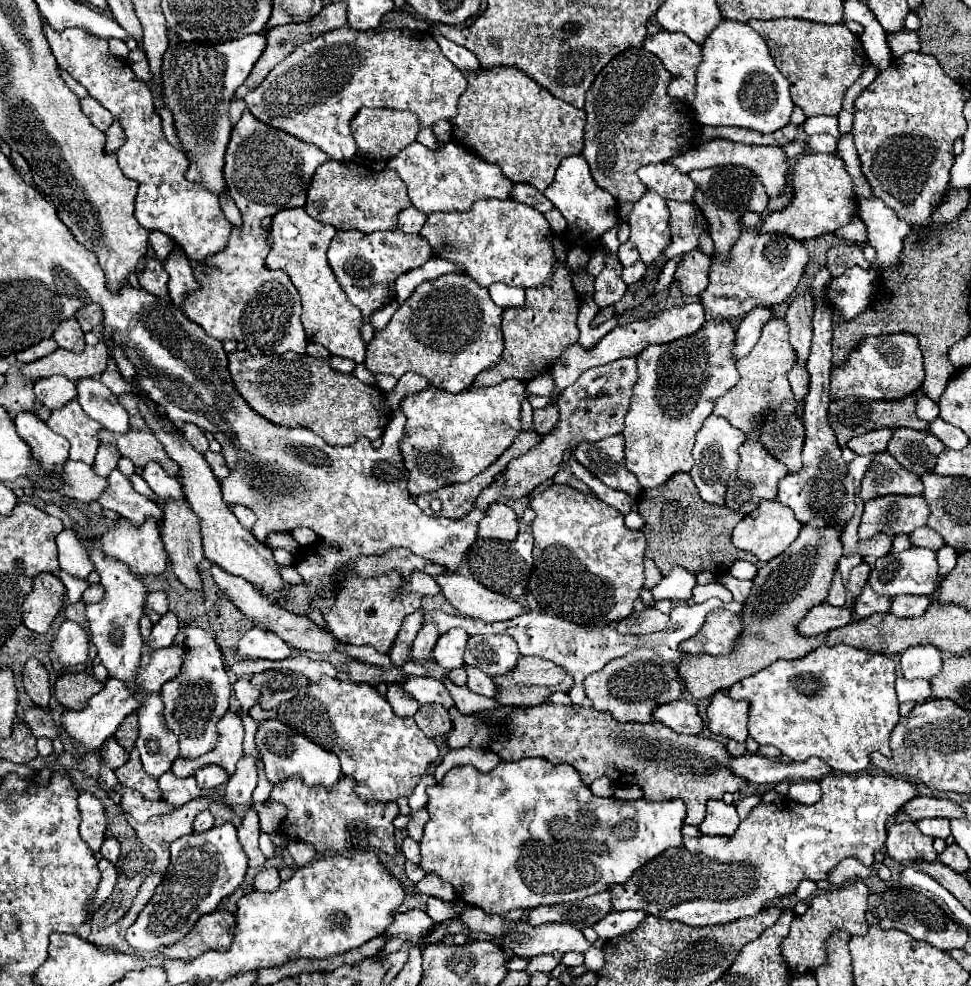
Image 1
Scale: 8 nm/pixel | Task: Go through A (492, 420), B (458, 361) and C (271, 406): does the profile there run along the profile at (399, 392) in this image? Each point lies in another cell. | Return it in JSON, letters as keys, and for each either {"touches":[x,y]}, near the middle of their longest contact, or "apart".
{"A":{"touches":[413,393]},"B":{"touches":[418,374]},"C":{"touches":[385,404]}}

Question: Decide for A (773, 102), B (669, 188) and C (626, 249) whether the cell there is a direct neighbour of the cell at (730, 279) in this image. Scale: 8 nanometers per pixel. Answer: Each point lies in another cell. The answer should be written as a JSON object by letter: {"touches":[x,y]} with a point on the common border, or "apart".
{"A":"apart","B":"apart","C":"apart"}

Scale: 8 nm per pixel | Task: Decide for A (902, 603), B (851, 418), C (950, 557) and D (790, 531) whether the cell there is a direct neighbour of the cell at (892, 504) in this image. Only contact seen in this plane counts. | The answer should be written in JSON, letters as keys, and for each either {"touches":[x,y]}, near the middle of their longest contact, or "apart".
{"A":"apart","B":"apart","C":"apart","D":"apart"}

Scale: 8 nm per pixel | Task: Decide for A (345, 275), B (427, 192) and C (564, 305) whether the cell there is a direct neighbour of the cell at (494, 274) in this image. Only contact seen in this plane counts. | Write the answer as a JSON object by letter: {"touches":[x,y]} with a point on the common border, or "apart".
{"A":{"touches":[428,243]},"B":{"touches":[470,207]},"C":{"touches":[553,268]}}

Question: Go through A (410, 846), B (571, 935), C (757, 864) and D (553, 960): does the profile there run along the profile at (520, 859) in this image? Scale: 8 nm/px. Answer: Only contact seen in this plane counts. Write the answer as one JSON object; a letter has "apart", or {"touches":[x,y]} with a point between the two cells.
{"A":{"touches":[420,853]},"B":{"touches":[485,911]},"C":{"touches":[646,863]},"D":"apart"}

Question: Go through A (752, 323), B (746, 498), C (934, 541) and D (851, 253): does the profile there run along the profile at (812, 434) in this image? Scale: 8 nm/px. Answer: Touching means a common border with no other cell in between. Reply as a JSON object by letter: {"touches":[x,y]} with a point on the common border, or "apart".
{"A":"apart","B":{"touches":[778,485]},"C":"apart","D":{"touches":[829,270]}}

